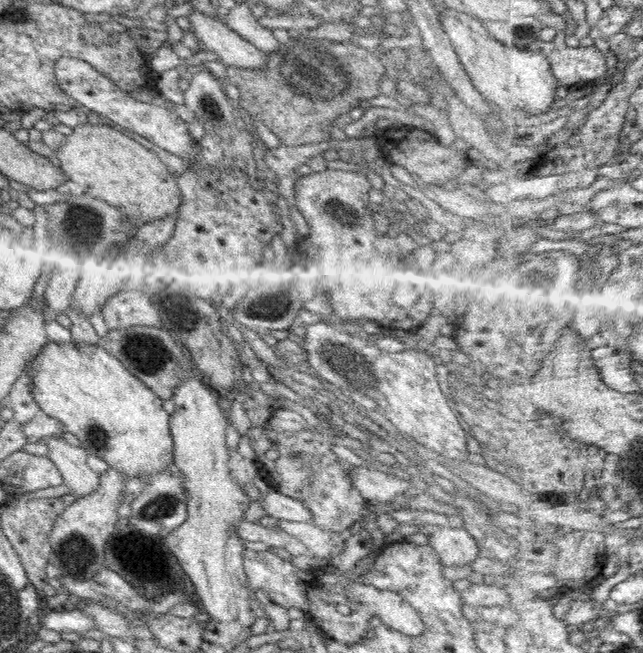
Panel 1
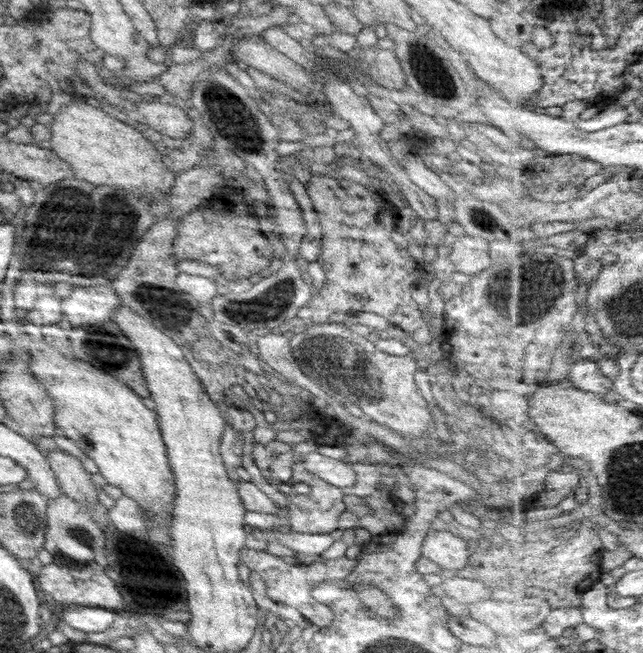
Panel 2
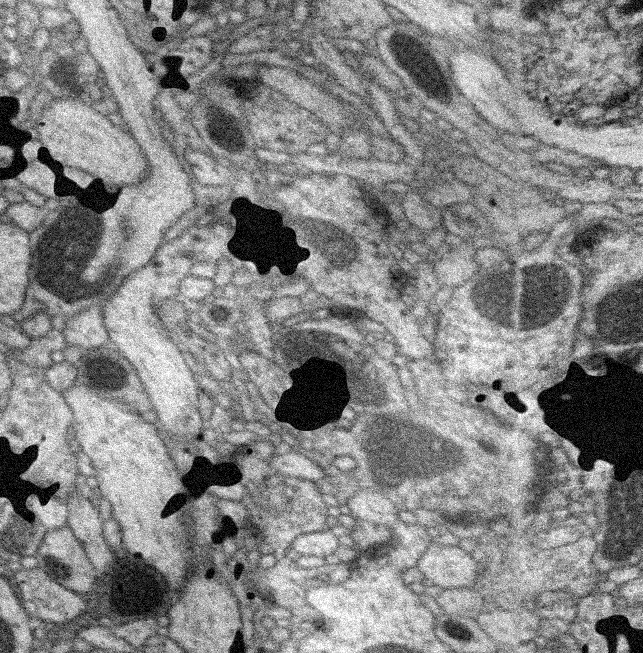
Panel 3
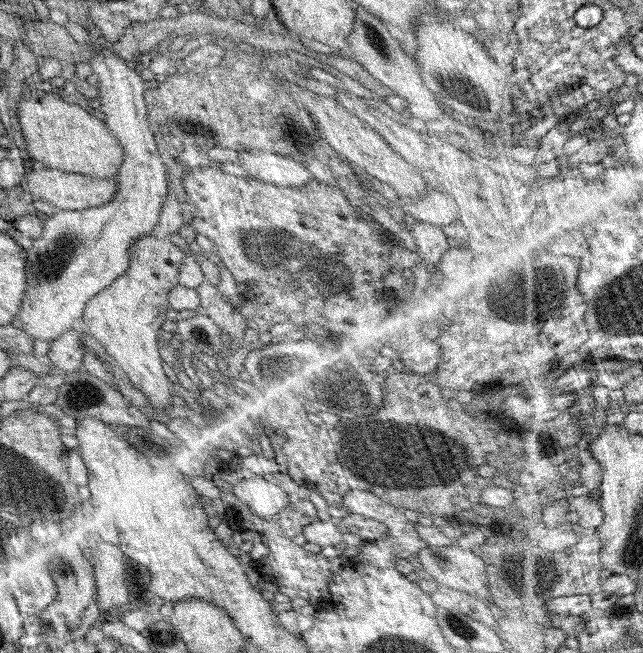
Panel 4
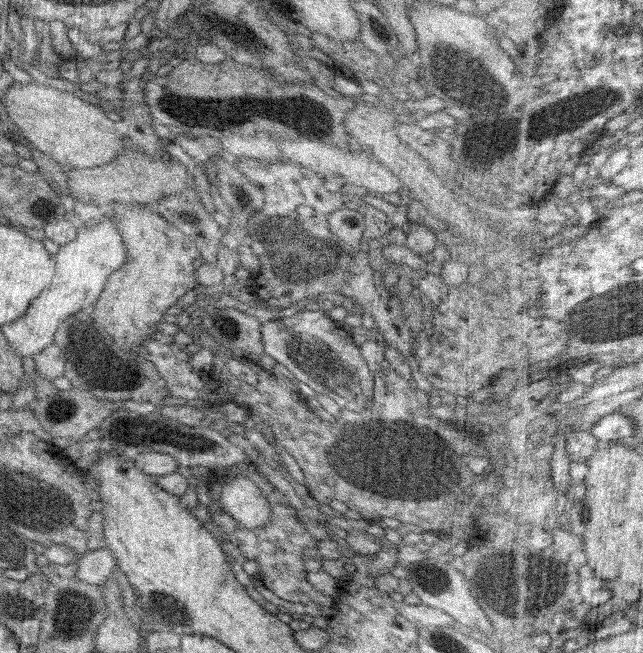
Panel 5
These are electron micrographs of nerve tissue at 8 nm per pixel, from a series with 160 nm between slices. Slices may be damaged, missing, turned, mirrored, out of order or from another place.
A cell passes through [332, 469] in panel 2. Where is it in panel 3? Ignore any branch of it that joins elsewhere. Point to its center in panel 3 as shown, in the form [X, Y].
[291, 464]

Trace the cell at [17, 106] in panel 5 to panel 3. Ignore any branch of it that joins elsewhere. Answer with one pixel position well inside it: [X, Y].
[72, 135]

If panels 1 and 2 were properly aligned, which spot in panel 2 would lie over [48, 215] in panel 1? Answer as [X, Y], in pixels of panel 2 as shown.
[41, 203]

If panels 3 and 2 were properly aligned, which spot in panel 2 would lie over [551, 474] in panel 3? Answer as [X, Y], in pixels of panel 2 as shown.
[551, 476]

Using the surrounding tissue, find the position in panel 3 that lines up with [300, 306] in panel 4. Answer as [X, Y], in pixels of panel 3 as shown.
[310, 284]

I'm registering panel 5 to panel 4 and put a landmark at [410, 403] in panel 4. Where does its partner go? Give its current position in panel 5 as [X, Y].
[417, 407]

